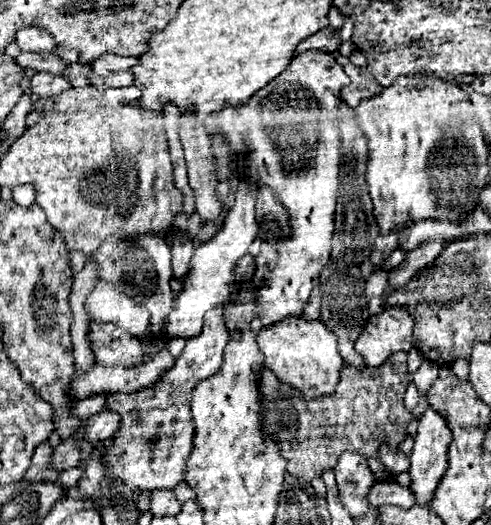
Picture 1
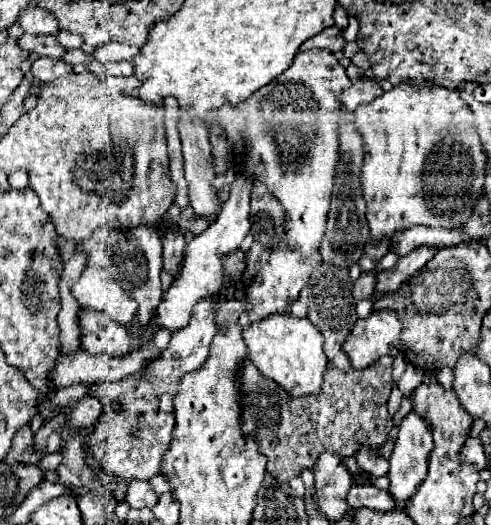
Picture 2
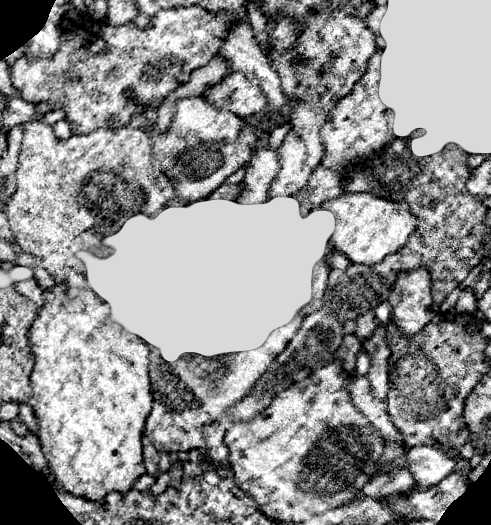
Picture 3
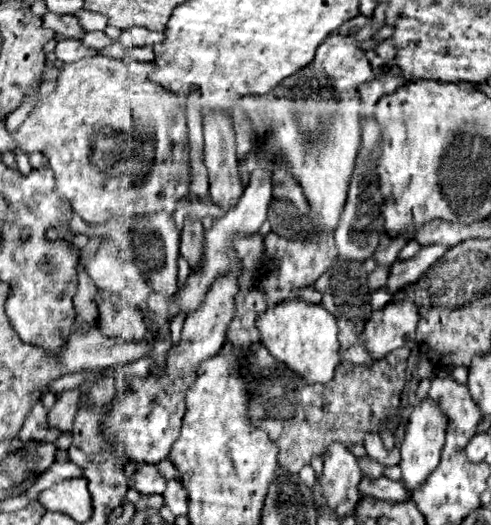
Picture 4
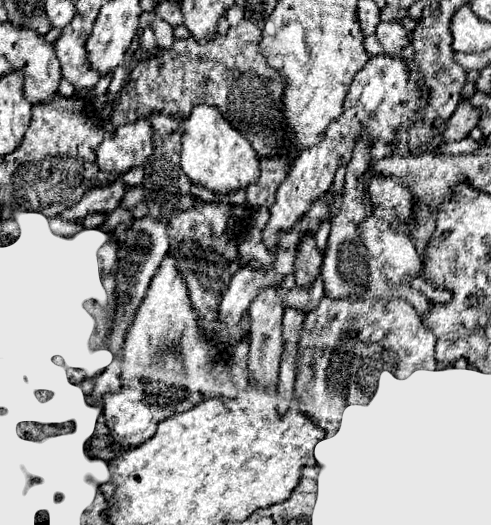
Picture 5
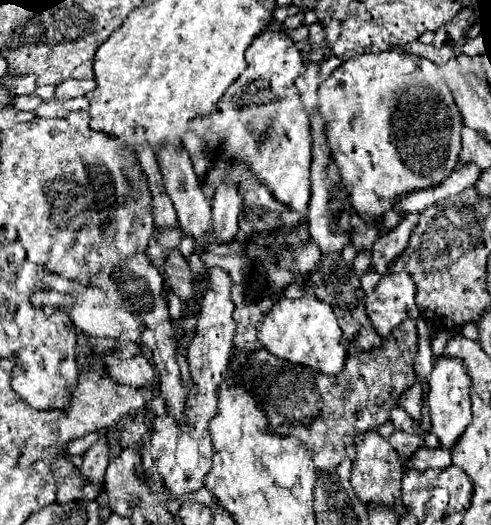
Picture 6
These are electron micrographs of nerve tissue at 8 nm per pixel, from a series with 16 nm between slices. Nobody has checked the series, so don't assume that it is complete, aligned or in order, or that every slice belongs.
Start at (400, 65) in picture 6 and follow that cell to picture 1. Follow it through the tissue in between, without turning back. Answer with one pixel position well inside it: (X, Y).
(427, 160)

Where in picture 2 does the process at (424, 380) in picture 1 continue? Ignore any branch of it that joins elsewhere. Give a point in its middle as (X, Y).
(408, 384)

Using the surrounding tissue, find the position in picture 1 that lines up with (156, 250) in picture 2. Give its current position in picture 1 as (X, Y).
(165, 259)

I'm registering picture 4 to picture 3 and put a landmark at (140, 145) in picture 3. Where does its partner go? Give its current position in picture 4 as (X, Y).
(99, 212)

